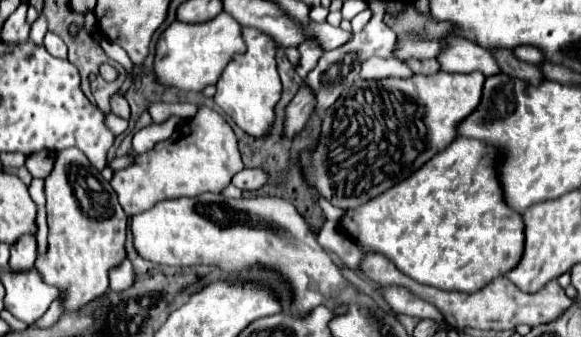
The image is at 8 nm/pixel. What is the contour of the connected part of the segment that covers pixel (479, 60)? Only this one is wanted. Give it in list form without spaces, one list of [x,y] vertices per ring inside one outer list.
[[[453,42],[441,58],[441,70],[445,72],[481,72],[483,76],[491,76],[499,72],[497,62],[489,50],[481,50],[471,42]]]

